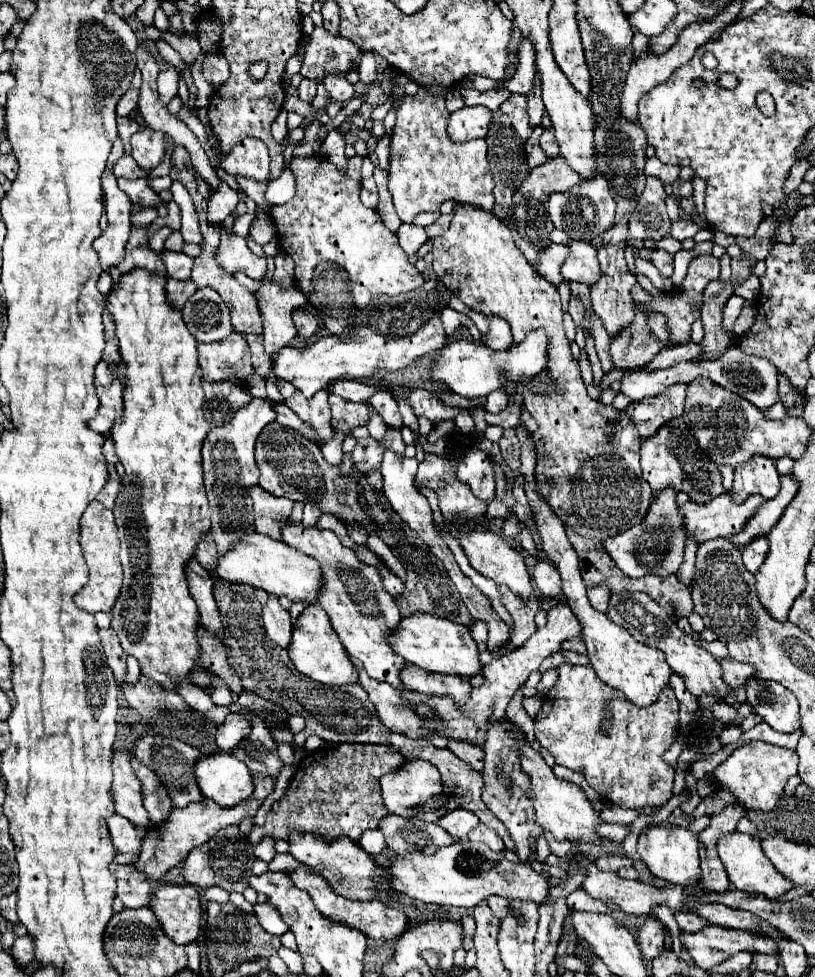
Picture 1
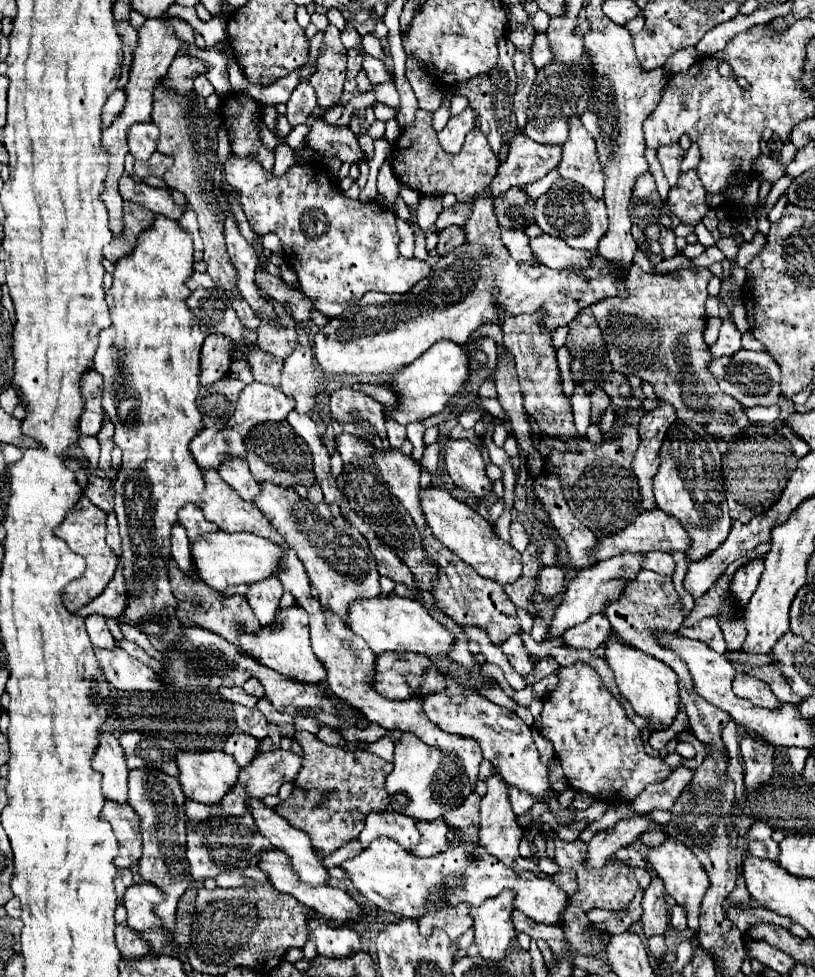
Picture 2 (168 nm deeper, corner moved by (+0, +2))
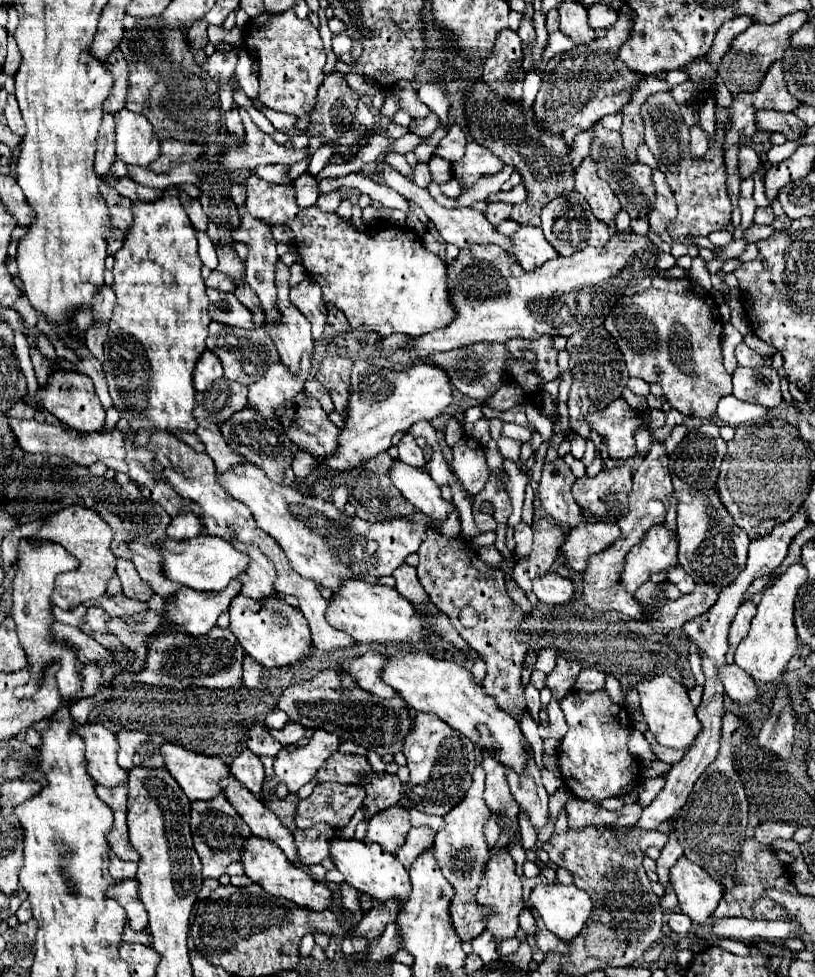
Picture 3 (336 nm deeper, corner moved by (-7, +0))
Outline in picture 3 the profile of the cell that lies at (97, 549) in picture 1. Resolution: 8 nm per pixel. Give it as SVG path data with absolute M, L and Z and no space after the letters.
M67 506L67 510L59 510L59 512L55 512L55 514L51 514L51 516L45 518L41 530L39 530L29 542L31 542L31 544L43 544L43 542L61 544L67 552L71 552L71 554L79 560L79 568L77 568L77 570L65 572L65 574L61 574L61 576L57 578L55 590L53 590L53 594L51 594L51 602L53 602L55 606L59 606L59 608L63 608L63 610L69 610L69 608L75 608L75 606L79 606L79 604L83 604L83 602L87 602L87 600L101 598L101 596L105 594L107 582L115 576L115 562L117 562L115 556L111 554L111 548L109 548L111 540L113 540L113 530L109 528L109 524L107 524L97 512L87 510L87 508L83 508L83 506Z

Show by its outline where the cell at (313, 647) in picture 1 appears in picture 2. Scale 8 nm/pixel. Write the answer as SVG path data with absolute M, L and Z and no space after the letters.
M298 604L278 612L278 628L262 628L260 636L240 636L240 644L244 652L252 658L256 658L260 664L282 672L288 678L300 680L304 684L316 684L326 680L326 668L316 660L312 646L310 646L310 636L308 636L308 612L300 608Z

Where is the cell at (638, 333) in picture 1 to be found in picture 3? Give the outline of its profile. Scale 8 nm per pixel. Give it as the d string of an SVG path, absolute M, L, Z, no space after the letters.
M655 276L653 284L645 292L623 296L613 306L603 326L623 352L631 376L637 376L649 384L657 382L663 388L667 402L683 414L695 418L715 418L717 398L731 394L731 376L723 368L721 354L723 320L719 314L719 306L711 298L711 294L707 294L693 278L669 280L663 276Z

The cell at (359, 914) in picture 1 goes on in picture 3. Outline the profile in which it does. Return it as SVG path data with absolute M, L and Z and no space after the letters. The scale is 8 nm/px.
M249 836L243 846L239 862L243 864L245 876L249 876L271 896L285 898L301 908L311 908L311 910L327 910L333 904L333 892L323 882L315 882L303 868L289 862L287 856L273 842L267 842L257 836Z

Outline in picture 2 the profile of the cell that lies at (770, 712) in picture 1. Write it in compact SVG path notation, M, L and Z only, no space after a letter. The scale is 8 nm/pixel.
M736 672L734 676L734 682L732 682L732 688L736 692L736 696L740 698L746 698L750 700L754 706L760 706L760 708L768 708L768 710L776 710L780 708L784 702L780 702L770 686L758 678L752 678L752 676L746 676L744 672Z

